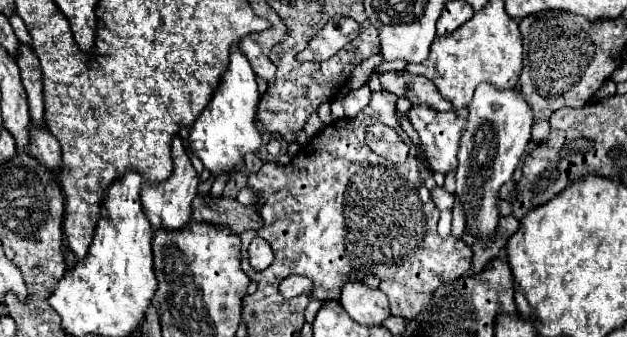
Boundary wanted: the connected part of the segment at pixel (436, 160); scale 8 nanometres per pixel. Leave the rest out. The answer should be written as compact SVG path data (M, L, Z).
M425 105L411 107L409 121L417 129L427 161L435 173L451 173L457 169L457 147L461 131L465 131L467 109L461 111L433 111Z

